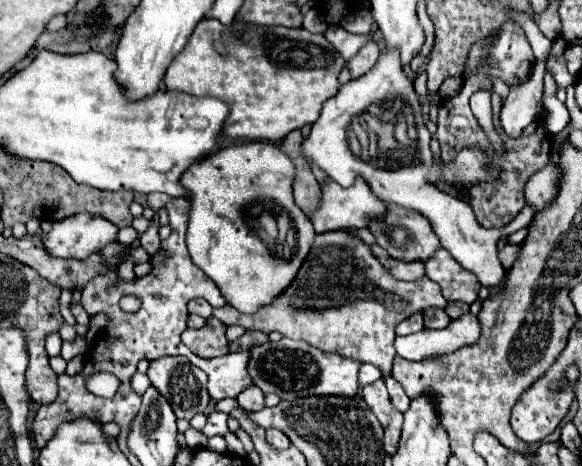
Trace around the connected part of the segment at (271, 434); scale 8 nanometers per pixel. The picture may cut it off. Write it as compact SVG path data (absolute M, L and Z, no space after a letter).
M268 428L268 430L266 430L266 442L268 442L270 446L278 448L278 450L282 450L282 448L288 448L288 446L290 446L288 436L286 436L284 432L276 430L276 428Z

